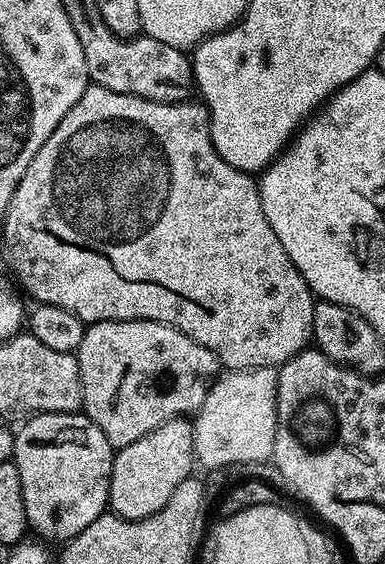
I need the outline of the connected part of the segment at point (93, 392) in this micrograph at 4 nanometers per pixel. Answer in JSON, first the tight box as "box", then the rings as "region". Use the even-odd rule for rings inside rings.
{"box":[76,320,221,449],"region":[[[112,320],[90,324],[76,350],[81,382],[82,411],[95,422],[114,449],[130,445],[176,416],[191,416],[206,400],[210,385],[221,370],[217,356],[189,335],[150,320]]]}

